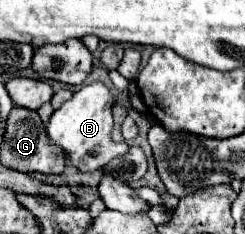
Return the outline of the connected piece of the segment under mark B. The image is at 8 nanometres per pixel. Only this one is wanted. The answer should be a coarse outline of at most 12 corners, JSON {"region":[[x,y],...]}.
{"region":[[90,83],[56,109],[48,141],[92,173],[114,143],[110,89]]}

